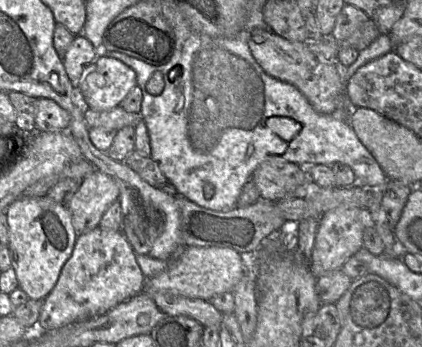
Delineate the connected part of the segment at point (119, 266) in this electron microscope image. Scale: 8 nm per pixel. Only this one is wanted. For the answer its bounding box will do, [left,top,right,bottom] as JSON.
[35,226,145,331]

